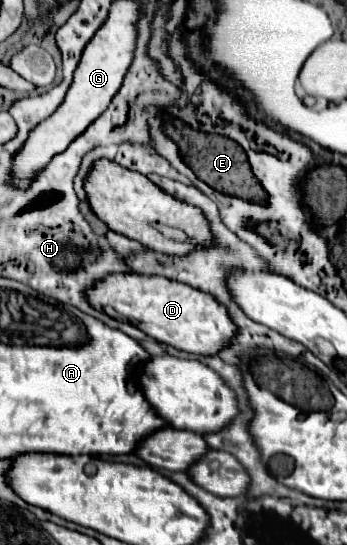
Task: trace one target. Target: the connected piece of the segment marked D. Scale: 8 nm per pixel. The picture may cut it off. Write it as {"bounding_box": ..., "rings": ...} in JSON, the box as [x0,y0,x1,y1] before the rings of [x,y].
{"bounding_box":[89,273,237,355],"rings":[[[115,273],[105,277],[105,281],[97,281],[97,285],[89,289],[89,305],[103,313],[109,311],[111,317],[131,323],[159,343],[193,355],[215,355],[229,345],[237,329],[227,309],[209,293],[201,293],[179,281],[141,273]]]}

